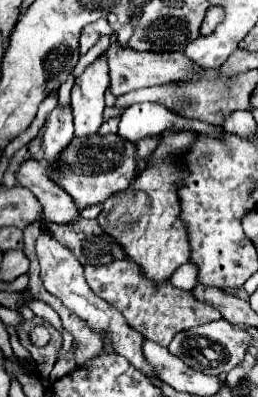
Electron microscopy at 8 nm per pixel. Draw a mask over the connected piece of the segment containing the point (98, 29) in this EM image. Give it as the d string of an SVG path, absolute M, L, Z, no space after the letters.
M100 19L100 21L92 23L92 25L86 25L86 27L84 27L84 33L80 35L80 53L82 53L82 55L88 53L88 49L90 49L92 45L96 45L100 37L112 35L112 33L114 33L114 31L112 31L112 27L110 27L110 23L108 23L106 19Z

